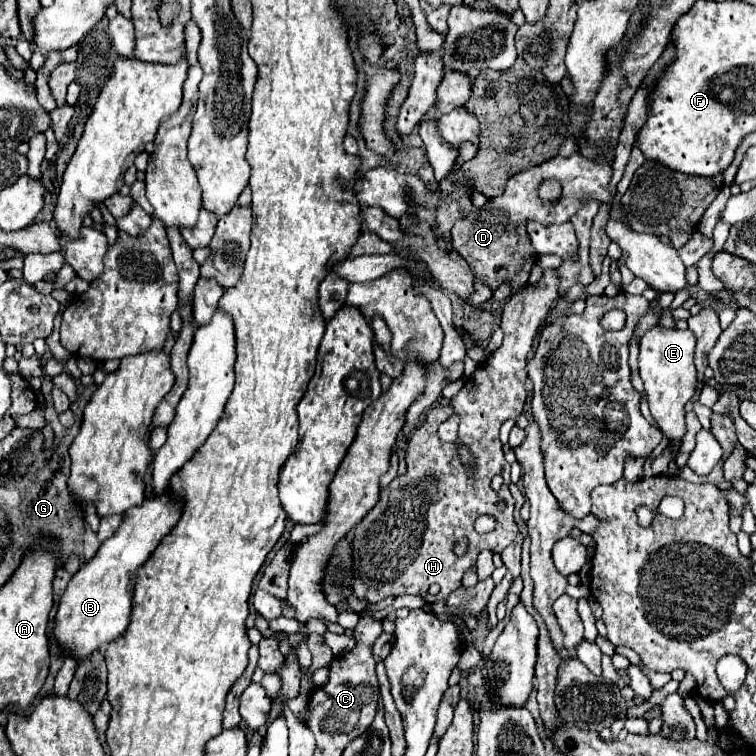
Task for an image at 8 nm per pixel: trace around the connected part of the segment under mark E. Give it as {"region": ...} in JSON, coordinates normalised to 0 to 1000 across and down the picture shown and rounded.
{"region":[[[876,430],[862,433],[847,451],[844,470],[844,491],[852,504],[852,515],[857,522],[857,536],[862,552],[870,557],[870,565],[886,581],[902,581],[907,573],[905,560],[905,536],[915,528],[921,517],[921,488],[918,488],[918,440],[881,435]]]}

